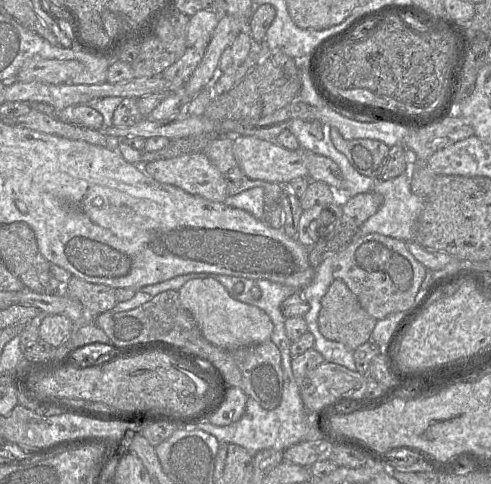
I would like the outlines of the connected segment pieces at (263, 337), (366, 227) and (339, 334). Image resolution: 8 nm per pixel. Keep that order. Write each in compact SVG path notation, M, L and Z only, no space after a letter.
M215 279L189 280L180 288L179 297L181 304L195 319L203 337L216 347L236 350L271 339L274 325L270 317L260 308L232 298Z
M410 171L386 181L374 180L373 192L383 196L383 205L356 230L354 241L372 233L378 233L404 242L415 241L416 222L425 207L425 200L412 193Z
M334 279L321 300L321 309L318 316L318 329L321 335L327 340L342 343L348 349L354 351L360 345L371 340L376 322L377 320L361 307L358 299L346 283L340 279Z

